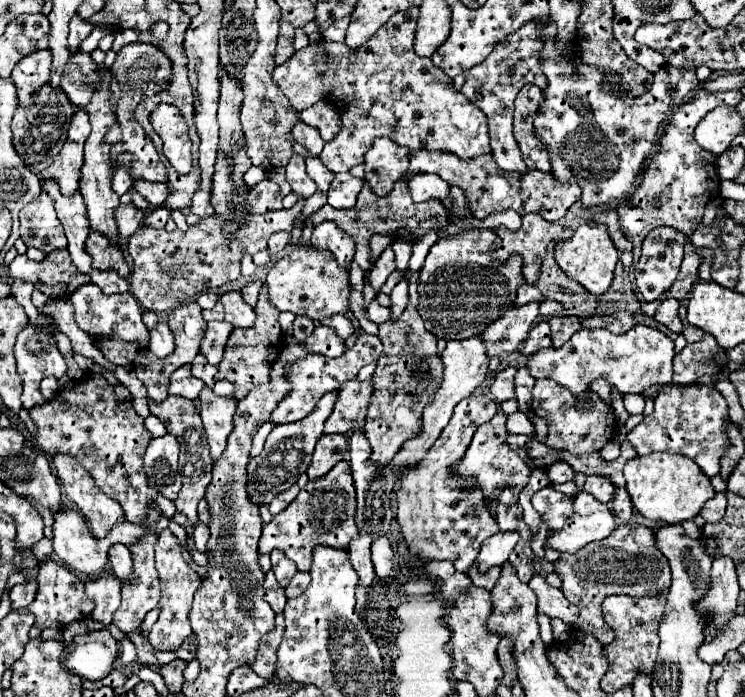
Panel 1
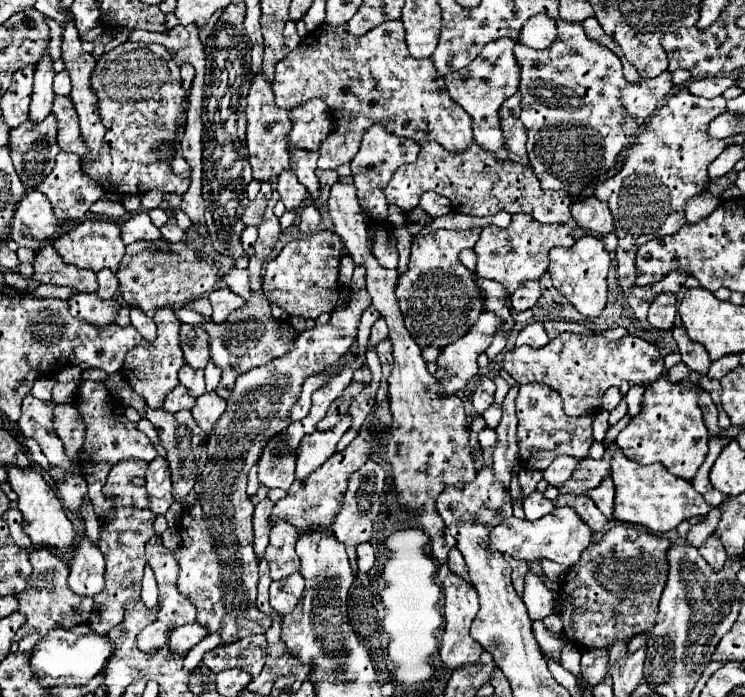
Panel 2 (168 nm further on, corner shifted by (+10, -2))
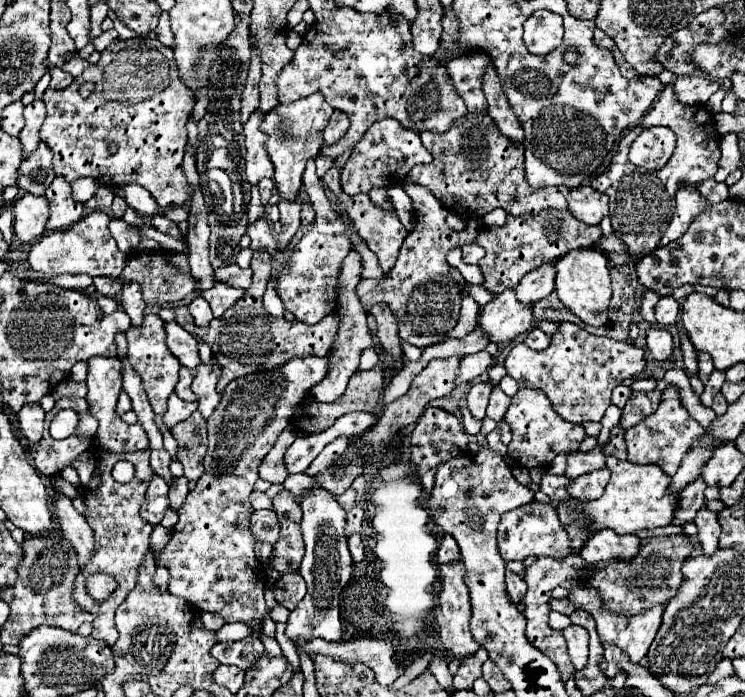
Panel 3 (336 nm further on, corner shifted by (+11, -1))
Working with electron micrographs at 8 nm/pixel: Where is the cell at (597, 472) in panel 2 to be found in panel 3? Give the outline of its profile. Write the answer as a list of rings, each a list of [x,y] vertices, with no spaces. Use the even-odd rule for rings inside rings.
[[[545,473],[539,481],[539,487],[545,495],[549,495],[553,501],[561,501],[561,499],[567,499],[569,493],[565,491],[565,485],[567,485],[567,477],[557,477],[557,475],[551,475],[551,473]]]

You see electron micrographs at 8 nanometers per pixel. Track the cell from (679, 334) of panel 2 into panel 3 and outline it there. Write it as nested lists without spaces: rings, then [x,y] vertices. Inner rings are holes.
[[[697,353],[697,359],[699,359],[699,379],[705,383],[713,373],[713,363],[707,355],[701,355],[701,353]]]

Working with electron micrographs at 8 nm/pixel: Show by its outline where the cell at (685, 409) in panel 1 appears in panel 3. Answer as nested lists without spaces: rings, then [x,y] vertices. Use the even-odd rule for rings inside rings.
[[[669,387],[663,391],[663,399],[659,403],[659,409],[645,417],[641,423],[633,425],[625,431],[625,441],[629,449],[629,461],[639,465],[659,465],[667,475],[675,475],[683,455],[689,451],[689,447],[705,433],[705,429],[689,415],[689,411],[679,401],[679,391],[675,387]]]

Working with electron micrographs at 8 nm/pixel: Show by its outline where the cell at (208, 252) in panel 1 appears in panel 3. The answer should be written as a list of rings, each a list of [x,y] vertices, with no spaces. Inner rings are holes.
[[[157,251],[153,255],[147,253],[133,253],[127,259],[127,265],[121,273],[121,281],[137,281],[141,283],[141,293],[143,299],[149,307],[157,307],[157,305],[165,305],[165,303],[177,303],[185,297],[189,297],[195,287],[197,281],[193,281],[191,273],[189,273],[189,263],[187,263],[187,255],[185,253],[177,253],[177,255],[169,255],[169,251]]]

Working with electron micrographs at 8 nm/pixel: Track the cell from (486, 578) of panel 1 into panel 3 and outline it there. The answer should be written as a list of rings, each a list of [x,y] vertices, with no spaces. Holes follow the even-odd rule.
[[[443,535],[443,541],[441,541],[441,547],[437,551],[437,561],[439,563],[451,563],[451,561],[457,561],[461,555],[459,555],[459,547],[457,543],[449,537],[449,535]]]

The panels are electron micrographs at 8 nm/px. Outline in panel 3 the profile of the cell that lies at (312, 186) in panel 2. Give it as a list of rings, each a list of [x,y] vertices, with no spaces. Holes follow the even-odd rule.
[[[313,159],[307,163],[307,169],[303,173],[303,187],[305,187],[305,193],[309,195],[313,209],[315,209],[315,223],[301,237],[289,263],[283,267],[283,271],[277,279],[277,291],[279,291],[279,297],[285,305],[285,309],[289,313],[293,313],[297,321],[315,325],[325,315],[329,315],[337,309],[339,269],[353,245],[351,245],[351,229],[343,223],[341,215],[331,207],[331,201],[323,191],[321,179],[315,173]]]

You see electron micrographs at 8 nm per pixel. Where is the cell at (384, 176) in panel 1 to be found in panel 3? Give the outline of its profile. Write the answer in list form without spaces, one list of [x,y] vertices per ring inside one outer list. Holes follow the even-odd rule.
[[[381,119],[373,123],[365,137],[353,147],[353,153],[341,171],[341,189],[347,195],[357,195],[369,193],[375,187],[389,187],[391,183],[399,185],[415,165],[427,165],[431,161],[433,157],[423,147],[417,131],[401,127],[395,119]]]

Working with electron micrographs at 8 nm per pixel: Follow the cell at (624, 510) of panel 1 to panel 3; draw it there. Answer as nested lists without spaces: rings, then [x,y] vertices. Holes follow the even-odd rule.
[[[599,469],[599,471],[593,471],[593,473],[585,473],[577,479],[573,479],[569,485],[567,485],[567,491],[571,497],[577,497],[581,501],[591,501],[591,499],[599,499],[603,495],[603,489],[609,481],[609,469]]]

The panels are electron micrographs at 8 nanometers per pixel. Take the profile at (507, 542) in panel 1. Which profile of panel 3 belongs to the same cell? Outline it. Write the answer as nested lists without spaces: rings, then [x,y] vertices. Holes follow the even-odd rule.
[[[531,501],[525,507],[513,509],[501,517],[499,531],[497,531],[497,547],[505,561],[523,561],[525,557],[553,557],[553,559],[565,559],[569,555],[569,537],[565,535],[565,529],[561,527],[557,513],[553,505]]]

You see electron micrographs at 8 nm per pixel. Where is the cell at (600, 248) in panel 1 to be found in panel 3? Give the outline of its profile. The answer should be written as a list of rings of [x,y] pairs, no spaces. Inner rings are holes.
[[[595,249],[569,251],[569,255],[557,261],[555,291],[557,291],[557,297],[563,301],[563,305],[569,311],[573,311],[583,323],[593,327],[605,325],[609,299],[611,299],[611,279],[609,279],[609,267],[607,267],[605,255]]]

